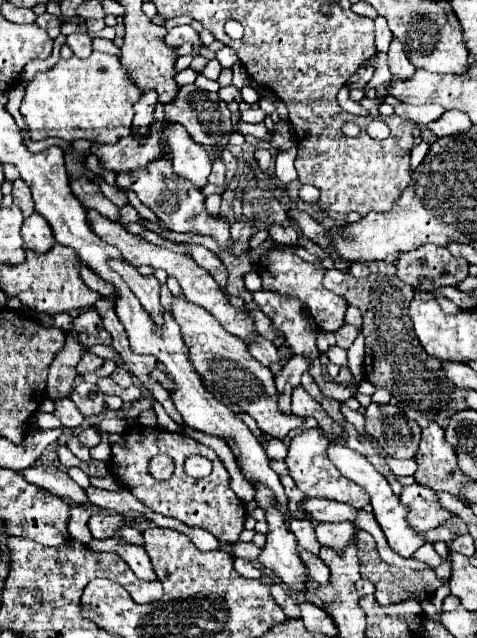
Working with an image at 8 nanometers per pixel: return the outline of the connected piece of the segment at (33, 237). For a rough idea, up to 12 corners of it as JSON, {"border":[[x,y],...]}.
{"border":[[40,213],[24,221],[24,249],[46,253],[56,243]]}

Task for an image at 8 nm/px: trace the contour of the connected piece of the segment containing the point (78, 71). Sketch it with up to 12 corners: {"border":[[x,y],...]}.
{"border":[[118,57],[60,59],[26,85],[34,141],[116,143],[142,91]]}

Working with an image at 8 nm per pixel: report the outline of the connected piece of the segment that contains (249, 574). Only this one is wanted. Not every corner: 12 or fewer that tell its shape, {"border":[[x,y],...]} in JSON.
{"border":[[234,559],[234,569],[246,579],[258,579],[262,571],[248,559]]}

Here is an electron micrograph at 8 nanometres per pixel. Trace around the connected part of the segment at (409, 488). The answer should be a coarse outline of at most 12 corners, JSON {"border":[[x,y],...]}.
{"border":[[406,485],[402,503],[408,523],[430,531],[452,519],[440,507],[436,491]]}

